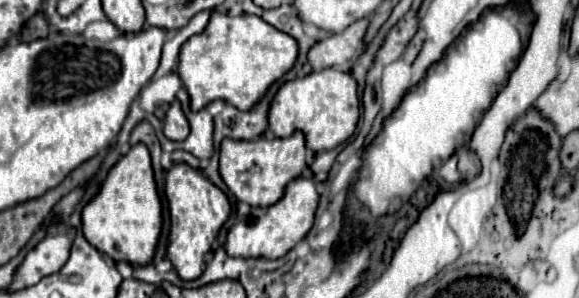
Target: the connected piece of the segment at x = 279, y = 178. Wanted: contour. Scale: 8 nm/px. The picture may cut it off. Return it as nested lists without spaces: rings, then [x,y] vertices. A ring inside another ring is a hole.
[[[295,132],[289,138],[255,138],[255,140],[223,140],[219,152],[219,174],[231,194],[249,206],[271,206],[281,196],[285,186],[301,176],[307,166],[305,138]]]

